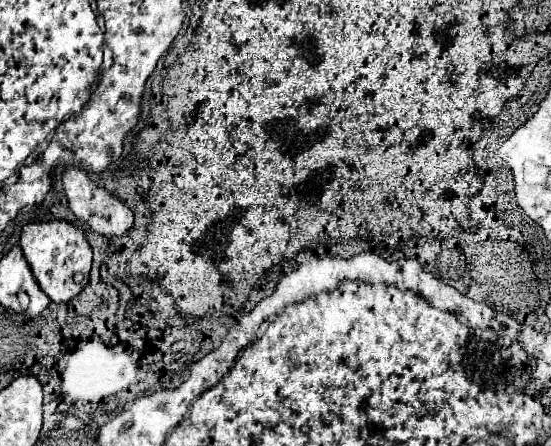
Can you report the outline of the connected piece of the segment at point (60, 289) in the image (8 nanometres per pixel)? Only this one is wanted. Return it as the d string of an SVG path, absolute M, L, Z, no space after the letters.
M66 221L28 223L20 235L20 247L40 289L54 303L68 303L80 293L82 287L72 281L72 275L76 271L82 271L84 275L88 275L92 265L92 249L84 237L84 231L80 231L76 225Z

